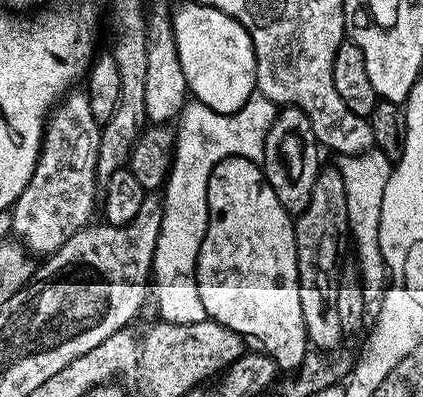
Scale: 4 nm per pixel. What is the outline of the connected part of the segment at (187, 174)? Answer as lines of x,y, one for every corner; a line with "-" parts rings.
255,94
250,97
239,112
220,114
199,100
191,99
182,107
182,113
176,121
174,138
174,160
170,163
170,175
167,176
162,198
162,221
160,234
156,242
154,255
162,264
192,264
197,268
200,246
204,242
204,234
208,230
208,178
220,161
229,156
243,156
255,162
261,161
264,154
264,142
268,130
276,115
276,105
264,95

